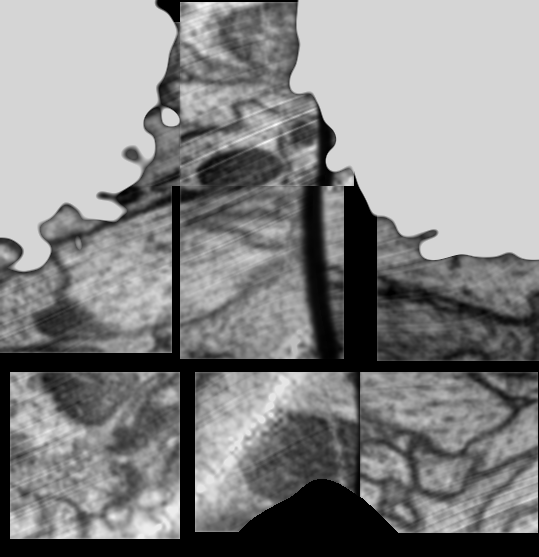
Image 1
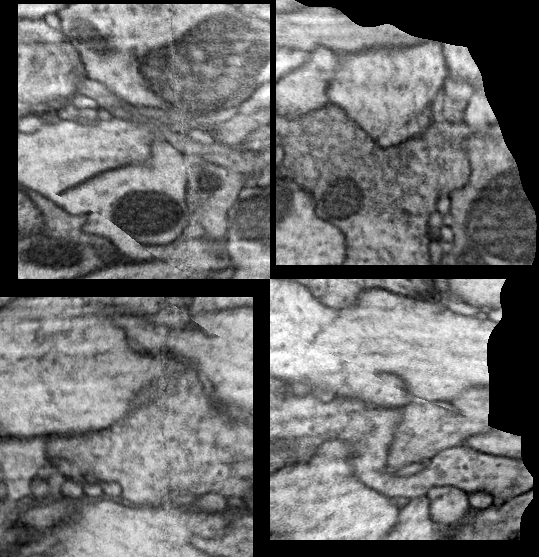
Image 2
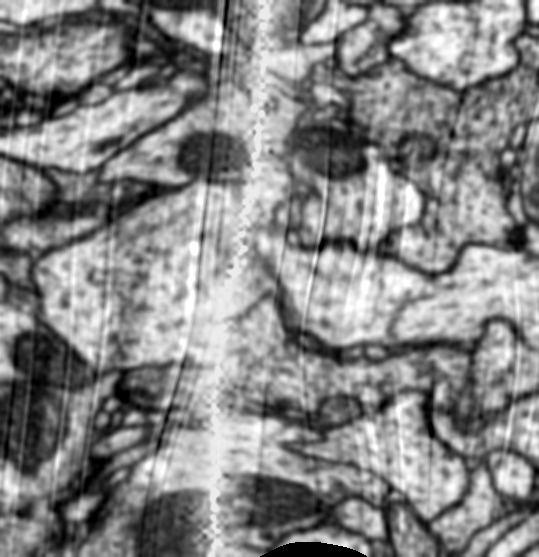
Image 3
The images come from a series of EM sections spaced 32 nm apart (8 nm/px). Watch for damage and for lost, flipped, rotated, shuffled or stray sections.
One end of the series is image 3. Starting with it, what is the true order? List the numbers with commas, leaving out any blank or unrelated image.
3, 2, 1

